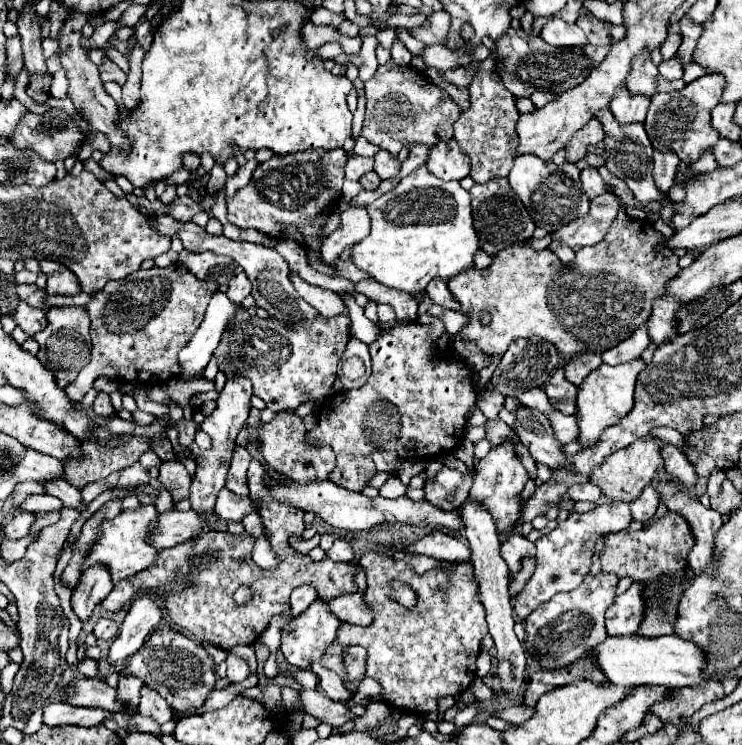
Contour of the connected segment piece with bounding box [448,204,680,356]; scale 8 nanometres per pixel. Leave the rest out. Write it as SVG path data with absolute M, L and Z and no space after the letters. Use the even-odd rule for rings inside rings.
M620 204L620 212L612 222L606 238L600 244L578 250L576 260L570 264L562 264L550 248L536 252L530 246L508 246L496 256L490 268L472 268L448 280L448 290L460 304L460 312L468 318L468 324L460 330L460 338L466 342L476 342L484 354L500 356L516 338L532 336L548 340L562 354L602 354L604 350L610 350L648 320L654 300L666 294L668 282L680 272L678 256L672 250L654 254L656 242L660 242L660 238L662 234L656 232L648 220L630 220L624 206ZM482 312L490 314L490 324L486 326L480 322Z

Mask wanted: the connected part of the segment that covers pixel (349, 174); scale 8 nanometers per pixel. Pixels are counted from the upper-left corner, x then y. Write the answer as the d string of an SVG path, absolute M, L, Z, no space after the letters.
M354 154L346 164L346 180L360 180L372 168L374 168L374 158L364 158Z

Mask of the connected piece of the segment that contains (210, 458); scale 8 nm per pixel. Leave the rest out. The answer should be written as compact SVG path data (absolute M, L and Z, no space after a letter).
M234 374L228 378L228 384L224 386L224 390L216 402L218 404L216 412L212 412L210 416L204 418L200 428L212 438L212 448L200 454L198 472L190 486L190 502L192 502L194 510L212 510L214 508L216 496L224 488L224 482L226 482L226 472L230 468L236 434L240 432L240 428L246 424L246 420L250 416L250 408L252 408L250 398L252 398L252 382L248 382L248 378L244 378L244 376Z

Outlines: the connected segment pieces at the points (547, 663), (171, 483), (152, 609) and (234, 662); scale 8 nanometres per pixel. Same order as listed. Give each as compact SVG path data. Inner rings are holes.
M586 574L584 582L572 592L560 592L556 598L538 606L526 622L526 664L530 672L556 670L572 664L588 650L596 648L608 636L604 628L604 612L614 602L618 578L614 574Z
M168 460L162 462L160 466L160 476L158 480L170 490L174 502L182 500L188 496L188 486L190 486L190 476L186 472L186 468L178 462L178 460Z
M148 594L132 602L124 624L120 626L120 634L112 642L108 650L108 664L116 664L118 660L130 658L140 646L144 644L146 636L152 634L152 630L160 624L162 620L162 608L158 606L158 596Z
M228 654L226 664L228 664L228 678L230 678L230 682L240 682L240 680L244 680L250 674L248 662L244 658L236 656L236 654Z

